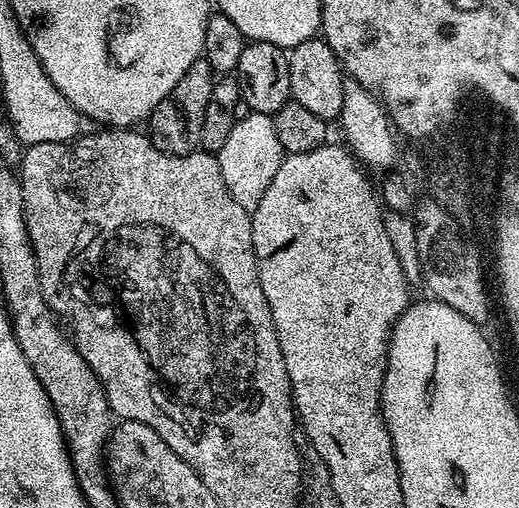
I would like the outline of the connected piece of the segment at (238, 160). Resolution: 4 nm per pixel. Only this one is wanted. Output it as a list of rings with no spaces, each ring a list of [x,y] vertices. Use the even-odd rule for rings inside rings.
[[[248,112],[237,117],[234,128],[230,128],[230,137],[218,152],[222,180],[226,180],[230,196],[234,196],[234,200],[238,200],[242,208],[249,212],[253,210],[258,200],[262,200],[266,188],[270,188],[270,180],[274,180],[274,172],[278,172],[285,156],[285,150],[275,131],[273,115]]]

